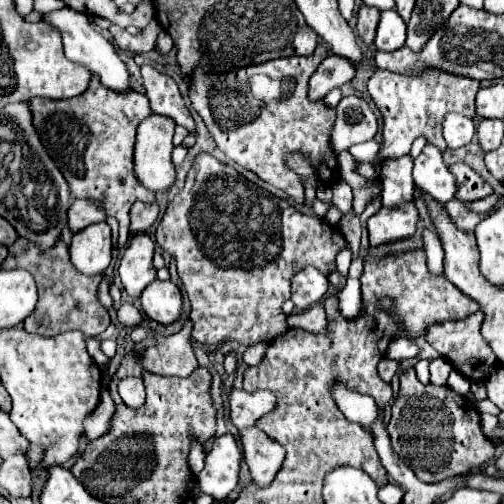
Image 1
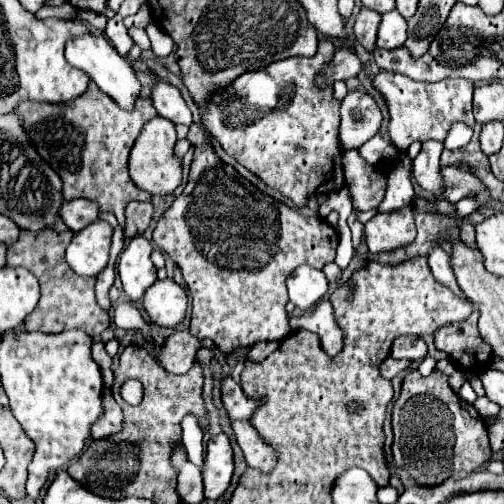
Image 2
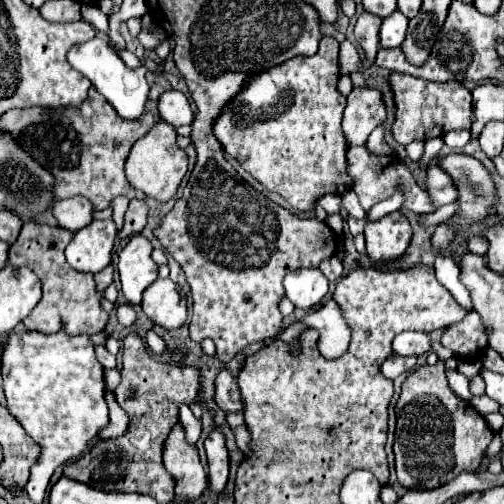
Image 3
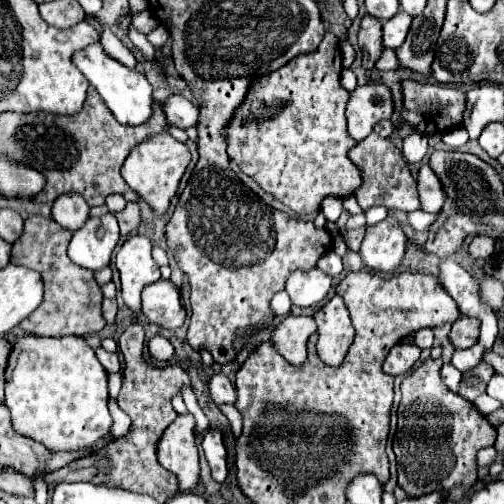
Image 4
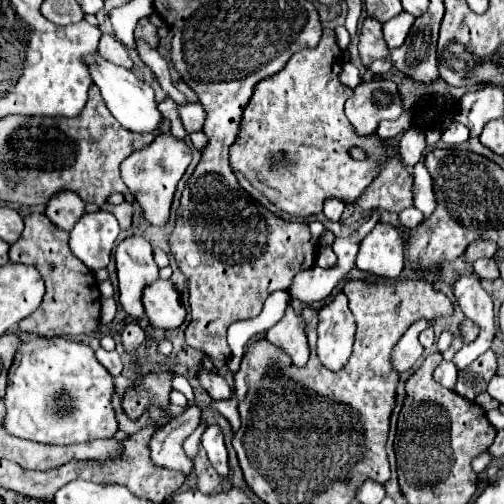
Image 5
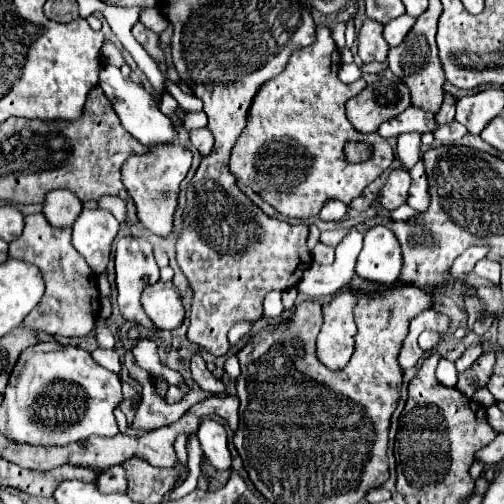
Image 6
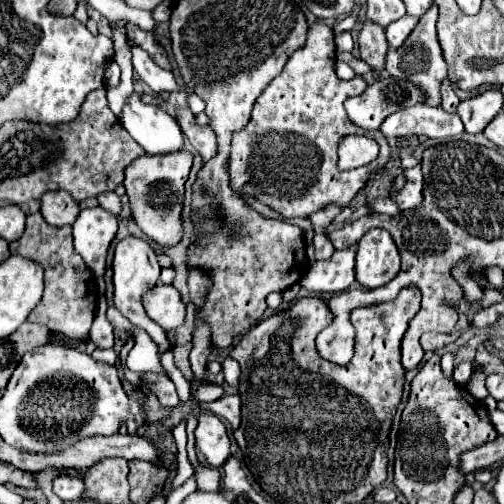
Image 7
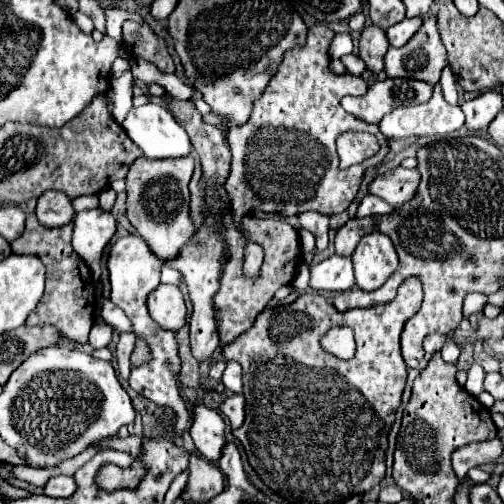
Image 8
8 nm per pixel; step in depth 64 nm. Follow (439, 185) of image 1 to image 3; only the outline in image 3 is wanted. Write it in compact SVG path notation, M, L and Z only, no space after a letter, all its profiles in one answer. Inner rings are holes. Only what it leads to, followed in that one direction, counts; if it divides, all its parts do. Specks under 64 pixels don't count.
M430 138L430 140L426 140L426 152L424 152L422 160L420 160L420 166L426 168L426 164L428 164L432 158L438 156L438 152L440 152L442 146L444 146L442 138Z

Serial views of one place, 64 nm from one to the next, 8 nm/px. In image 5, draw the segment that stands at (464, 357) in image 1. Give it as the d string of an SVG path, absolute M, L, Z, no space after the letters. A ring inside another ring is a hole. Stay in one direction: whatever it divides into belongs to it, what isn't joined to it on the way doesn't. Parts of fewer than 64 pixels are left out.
M464 320L464 322L462 322L462 330L460 330L460 334L462 334L462 338L464 338L464 344L476 340L478 332L480 332L480 326L478 326L478 324L472 324L470 320Z

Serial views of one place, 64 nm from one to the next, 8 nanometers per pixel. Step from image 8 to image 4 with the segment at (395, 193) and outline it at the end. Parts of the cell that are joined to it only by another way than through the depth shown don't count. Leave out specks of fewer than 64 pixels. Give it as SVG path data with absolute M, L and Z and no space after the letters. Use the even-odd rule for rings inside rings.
M422 162L418 170L418 196L420 196L420 208L424 212L440 212L440 204L444 200L444 192L440 188L438 176L432 172L428 162Z

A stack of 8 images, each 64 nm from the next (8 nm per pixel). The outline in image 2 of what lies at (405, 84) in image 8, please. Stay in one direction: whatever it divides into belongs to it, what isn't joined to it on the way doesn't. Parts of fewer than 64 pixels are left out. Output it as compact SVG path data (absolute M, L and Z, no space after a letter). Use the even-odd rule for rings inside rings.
M364 90L350 92L342 100L340 108L340 146L344 150L360 148L366 140L370 140L382 124L382 112L372 94Z

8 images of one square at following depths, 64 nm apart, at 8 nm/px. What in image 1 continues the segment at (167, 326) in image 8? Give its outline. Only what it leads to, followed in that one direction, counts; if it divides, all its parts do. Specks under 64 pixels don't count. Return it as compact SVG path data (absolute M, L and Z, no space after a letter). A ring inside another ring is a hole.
M154 280L140 296L144 312L160 322L160 324L172 324L182 314L182 292L178 286L170 280Z

